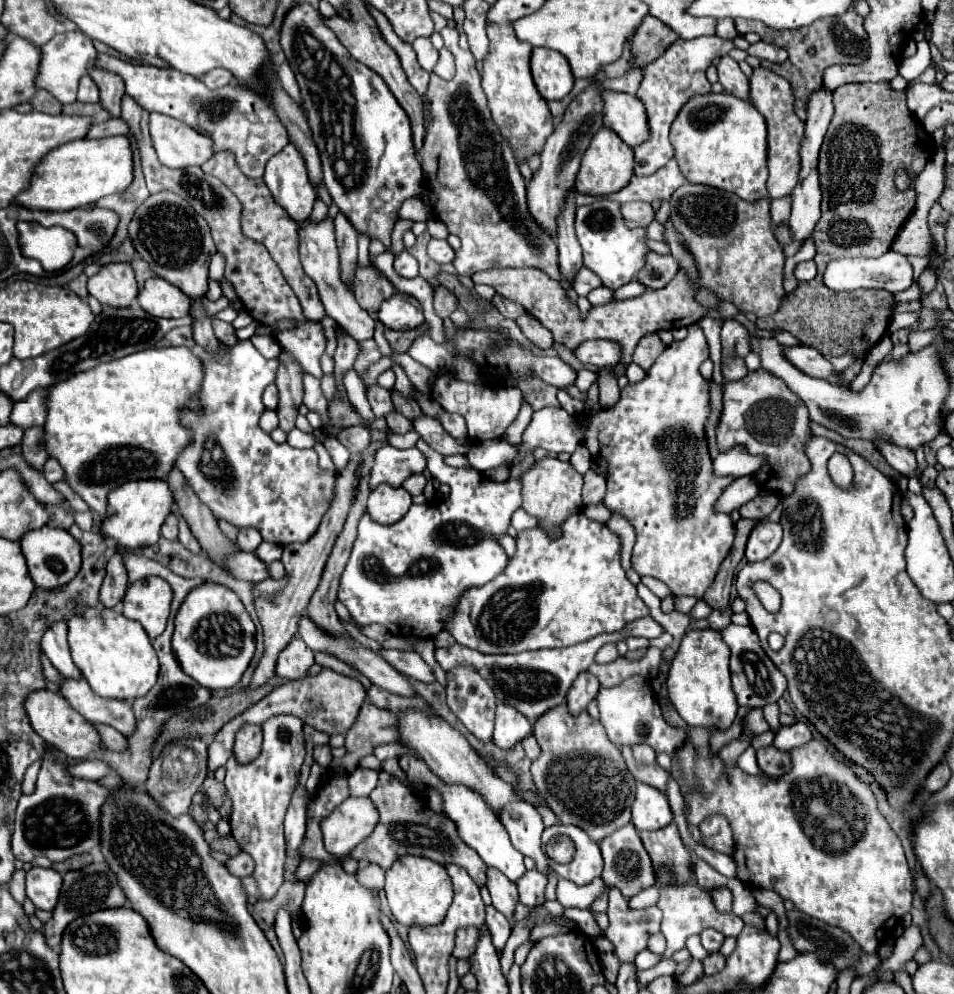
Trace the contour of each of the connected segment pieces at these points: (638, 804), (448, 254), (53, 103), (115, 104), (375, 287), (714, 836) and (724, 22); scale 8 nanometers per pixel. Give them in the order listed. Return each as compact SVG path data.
M638 782L636 798L632 802L632 824L636 830L658 830L672 822L672 812L668 806L668 798L658 788Z
M430 240L428 244L428 256L438 264L450 264L456 256L452 246L446 240Z
M46 90L36 92L32 106L34 106L34 110L46 112L46 114L60 114L62 112L62 104L58 100L54 100L54 96L50 96L50 92L46 92Z
M90 68L88 74L100 88L100 104L114 116L120 116L120 98L124 94L122 76L116 76L114 72L104 72L104 68Z
M358 268L354 280L354 296L358 304L368 312L378 312L380 302L394 294L394 286L380 276L374 268Z
M722 816L706 818L700 824L700 834L702 834L704 846L724 852L724 854L732 852L732 830L730 830L730 824L726 818L722 818Z
M722 18L722 20L718 20L716 34L722 36L722 38L736 38L738 32L736 32L736 28L734 28L734 20L730 20L730 18Z

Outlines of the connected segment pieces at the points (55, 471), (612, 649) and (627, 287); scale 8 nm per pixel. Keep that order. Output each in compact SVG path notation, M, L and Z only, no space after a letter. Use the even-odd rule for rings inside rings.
M48 458L46 464L44 464L44 476L46 476L48 482L54 484L54 482L62 482L66 474L62 472L62 466L54 458Z
M604 644L598 652L596 652L596 662L604 664L604 662L612 662L618 658L618 650L616 644Z
M632 280L628 284L624 284L622 288L618 288L614 292L614 298L616 300L624 300L624 298L636 298L638 294L644 294L648 288L644 284L638 284L638 280Z

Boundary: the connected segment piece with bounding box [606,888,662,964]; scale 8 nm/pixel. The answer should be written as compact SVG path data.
M618 888L610 890L608 900L610 926L606 930L606 938L616 946L614 954L620 958L620 962L630 960L630 964L634 964L636 954L646 948L646 940L660 932L662 910L658 906L630 910L626 908L626 900Z

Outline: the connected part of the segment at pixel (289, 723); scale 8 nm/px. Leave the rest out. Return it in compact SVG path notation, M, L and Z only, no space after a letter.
M272 716L262 724L264 744L262 752L250 764L238 764L234 758L226 762L226 790L232 798L230 828L232 838L240 844L240 850L252 856L252 878L258 884L262 898L272 900L284 882L286 842L284 842L284 814L292 796L292 790L300 776L304 760L304 736L302 720L296 716Z

